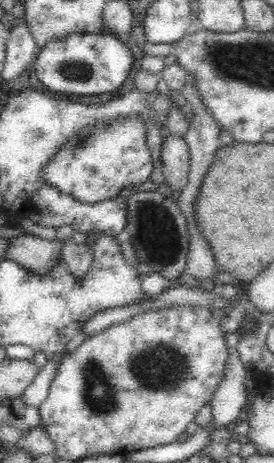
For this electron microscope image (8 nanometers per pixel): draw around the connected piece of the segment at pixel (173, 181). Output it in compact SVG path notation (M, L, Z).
M173 135L164 138L160 160L165 182L172 191L183 191L187 187L190 172L190 149L185 136Z

